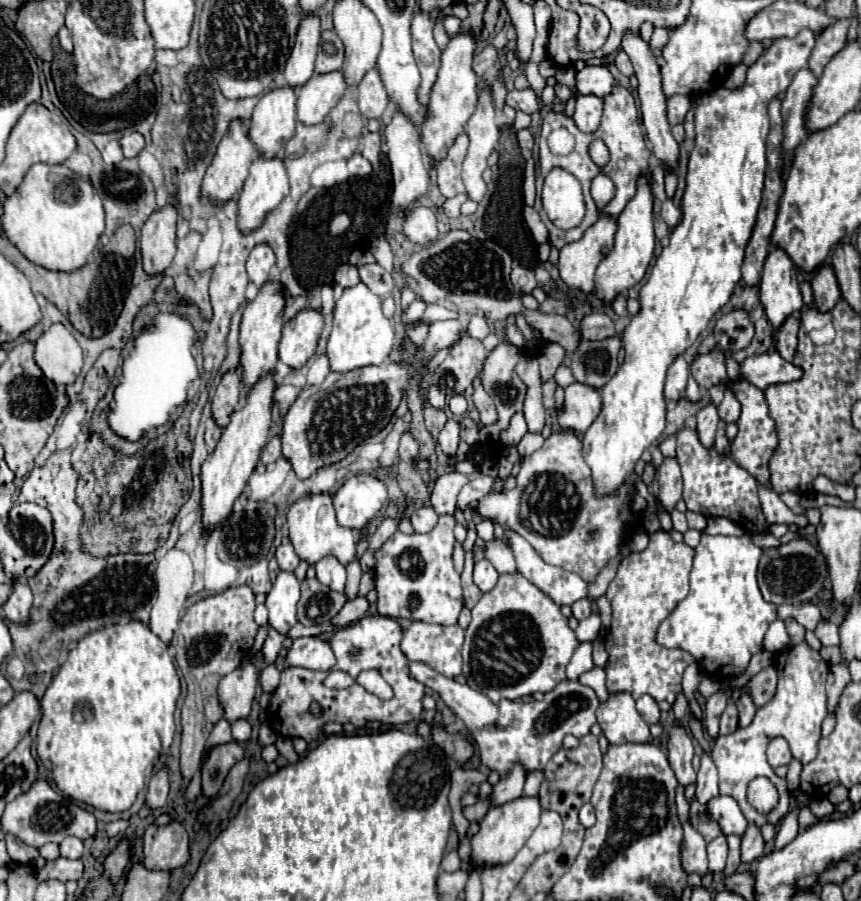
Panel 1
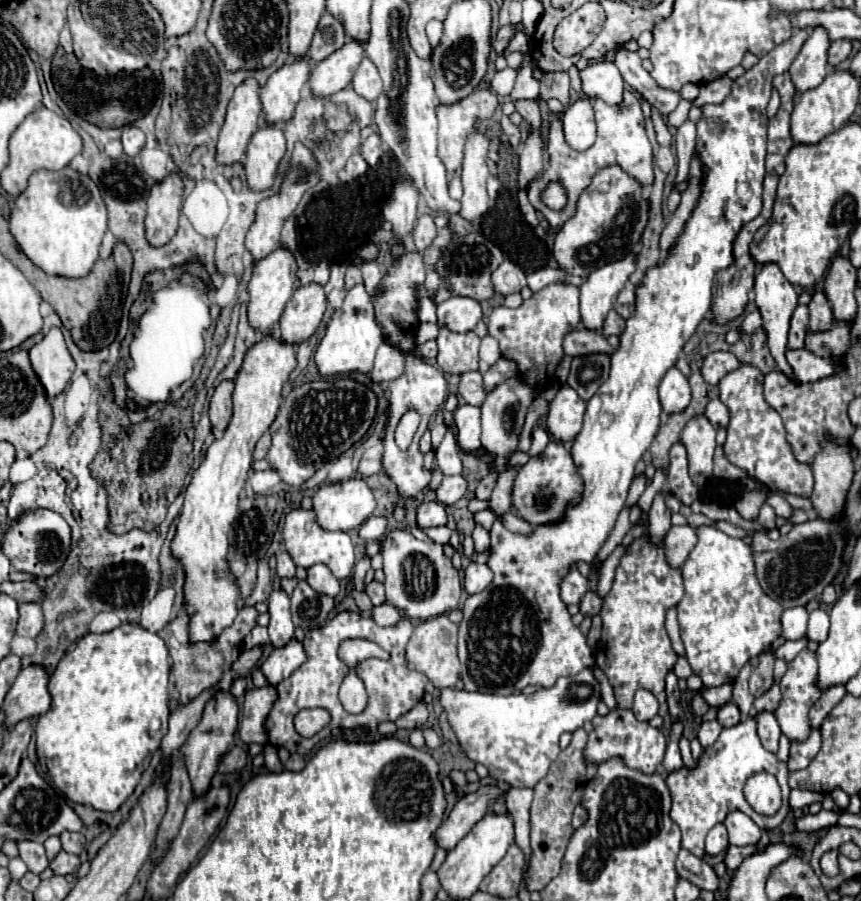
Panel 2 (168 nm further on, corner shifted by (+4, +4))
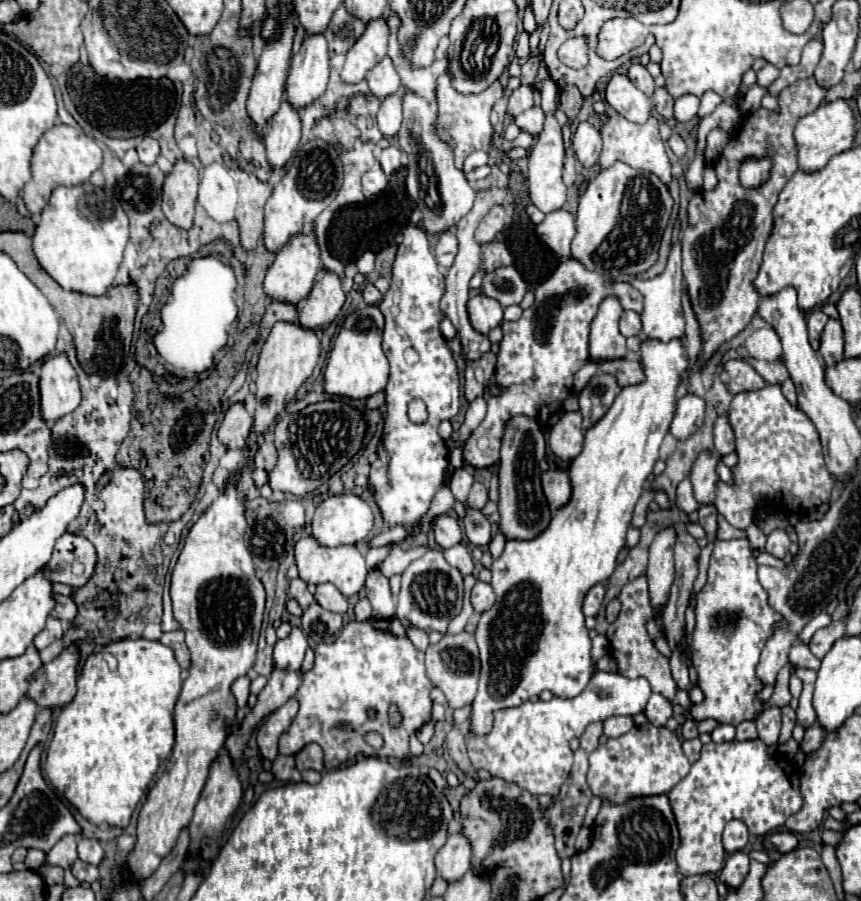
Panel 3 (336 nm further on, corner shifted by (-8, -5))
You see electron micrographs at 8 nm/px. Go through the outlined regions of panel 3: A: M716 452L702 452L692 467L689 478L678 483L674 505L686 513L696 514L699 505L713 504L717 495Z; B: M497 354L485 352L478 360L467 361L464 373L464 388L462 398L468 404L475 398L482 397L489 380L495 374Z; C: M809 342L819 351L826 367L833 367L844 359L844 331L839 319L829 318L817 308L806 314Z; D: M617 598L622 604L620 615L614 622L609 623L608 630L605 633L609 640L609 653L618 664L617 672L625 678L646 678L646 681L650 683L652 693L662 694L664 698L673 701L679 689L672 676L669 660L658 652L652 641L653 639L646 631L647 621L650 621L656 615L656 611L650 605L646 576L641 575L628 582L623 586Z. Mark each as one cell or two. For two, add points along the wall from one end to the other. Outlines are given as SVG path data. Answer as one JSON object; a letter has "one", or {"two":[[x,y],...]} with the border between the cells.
{"A":{"two":[[689,478],[693,497],[699,504]]},"B":"one","C":{"two":[[829,318],[819,337],[819,350]]},"D":"one"}

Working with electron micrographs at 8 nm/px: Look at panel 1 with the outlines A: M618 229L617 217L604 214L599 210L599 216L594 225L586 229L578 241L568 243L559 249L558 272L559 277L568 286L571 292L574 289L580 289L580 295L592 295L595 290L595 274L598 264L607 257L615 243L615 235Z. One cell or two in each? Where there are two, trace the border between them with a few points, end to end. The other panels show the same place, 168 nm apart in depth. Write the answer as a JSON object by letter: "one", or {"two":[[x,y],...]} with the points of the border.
{"A":"one"}

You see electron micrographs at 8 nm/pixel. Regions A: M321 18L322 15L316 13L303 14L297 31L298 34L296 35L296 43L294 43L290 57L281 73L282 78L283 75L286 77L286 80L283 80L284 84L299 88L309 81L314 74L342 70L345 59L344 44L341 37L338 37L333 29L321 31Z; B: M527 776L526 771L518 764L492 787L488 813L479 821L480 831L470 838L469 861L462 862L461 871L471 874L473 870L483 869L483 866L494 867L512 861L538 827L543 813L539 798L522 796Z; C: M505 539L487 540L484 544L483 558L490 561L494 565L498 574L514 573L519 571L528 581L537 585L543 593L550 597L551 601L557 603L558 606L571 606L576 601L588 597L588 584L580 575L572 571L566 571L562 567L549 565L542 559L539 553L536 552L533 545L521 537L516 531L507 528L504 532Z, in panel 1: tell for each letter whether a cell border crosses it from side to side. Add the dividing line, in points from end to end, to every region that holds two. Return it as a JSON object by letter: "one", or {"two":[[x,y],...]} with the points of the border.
{"A":{"two":[[321,31],[314,60],[315,73]]},"B":{"two":[[521,796],[505,802],[489,808]]},"C":{"two":[[505,539],[511,555],[517,570]]}}

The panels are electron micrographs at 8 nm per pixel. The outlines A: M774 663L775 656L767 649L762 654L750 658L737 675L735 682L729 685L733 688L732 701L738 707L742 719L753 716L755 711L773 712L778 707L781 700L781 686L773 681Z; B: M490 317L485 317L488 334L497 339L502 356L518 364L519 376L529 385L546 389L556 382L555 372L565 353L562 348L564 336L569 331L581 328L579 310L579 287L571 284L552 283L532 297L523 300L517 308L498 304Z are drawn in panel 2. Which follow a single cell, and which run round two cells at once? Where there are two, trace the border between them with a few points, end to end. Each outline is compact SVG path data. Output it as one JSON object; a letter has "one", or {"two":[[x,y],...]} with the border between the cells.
{"A":{"two":[[773,681],[753,701],[752,707],[754,711]]},"B":"one"}

